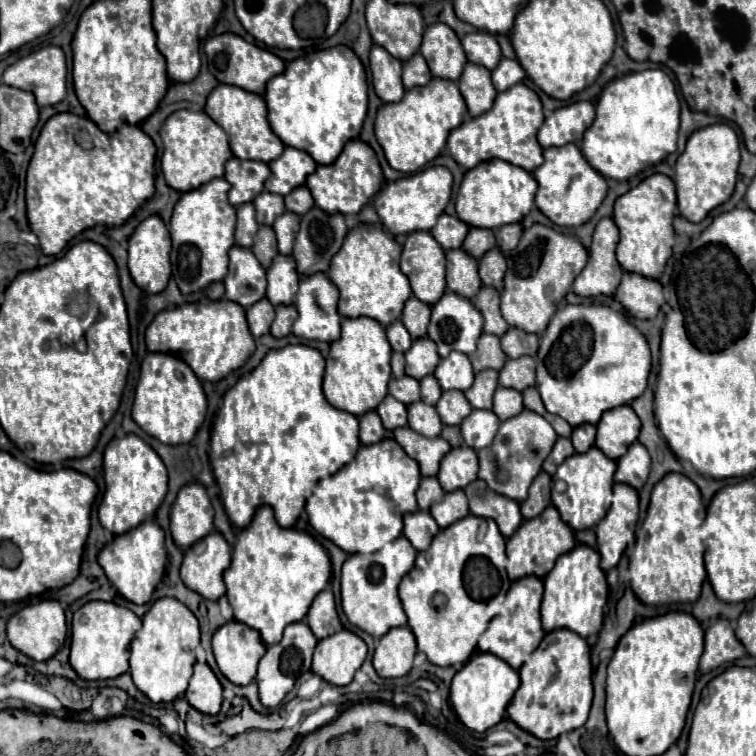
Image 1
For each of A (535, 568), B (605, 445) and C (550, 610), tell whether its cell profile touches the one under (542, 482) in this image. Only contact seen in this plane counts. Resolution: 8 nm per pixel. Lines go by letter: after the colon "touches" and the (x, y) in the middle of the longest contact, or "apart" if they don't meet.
A: touches (537, 515)
B: apart
C: apart

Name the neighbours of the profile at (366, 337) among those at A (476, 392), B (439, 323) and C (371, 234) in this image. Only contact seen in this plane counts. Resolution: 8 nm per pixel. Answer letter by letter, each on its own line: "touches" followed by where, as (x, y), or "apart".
A: apart
B: apart
C: touches (367, 317)

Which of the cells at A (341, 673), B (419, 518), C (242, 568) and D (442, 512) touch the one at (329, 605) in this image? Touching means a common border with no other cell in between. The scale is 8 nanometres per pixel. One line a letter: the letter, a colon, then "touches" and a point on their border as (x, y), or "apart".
A: touches (331, 634)
B: apart
C: touches (313, 600)
D: apart

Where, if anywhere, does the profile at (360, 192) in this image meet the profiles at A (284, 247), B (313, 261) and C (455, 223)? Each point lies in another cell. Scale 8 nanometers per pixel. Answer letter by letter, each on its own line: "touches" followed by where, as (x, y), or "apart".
A: apart
B: touches (330, 212)
C: apart

